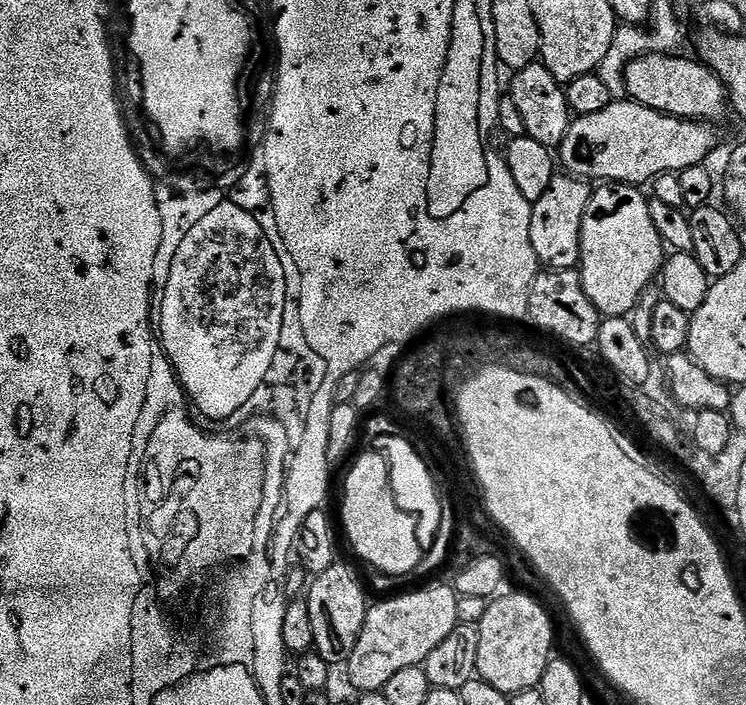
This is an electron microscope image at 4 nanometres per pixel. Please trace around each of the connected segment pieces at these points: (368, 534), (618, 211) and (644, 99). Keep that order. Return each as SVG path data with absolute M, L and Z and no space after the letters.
M367 450L351 461L352 469L344 480L344 505L340 516L344 519L344 532L352 548L368 564L373 564L388 576L415 573L420 566L422 551L415 537L416 520L398 508L391 492L388 462L379 452Z
M605 183L597 187L590 198L590 206L586 206L586 218L582 218L582 246L578 271L582 278L582 286L586 290L586 298L594 302L601 317L627 317L636 307L640 295L654 284L659 277L666 259L666 245L650 219L650 200L643 196L639 187L631 184Z
M649 52L647 56L639 56L624 71L624 85L628 91L627 99L635 104L646 106L650 110L665 112L667 116L676 116L679 120L698 120L701 122L717 122L724 115L729 115L728 90L706 65L701 64L699 59L687 60L681 54L665 54L662 52Z

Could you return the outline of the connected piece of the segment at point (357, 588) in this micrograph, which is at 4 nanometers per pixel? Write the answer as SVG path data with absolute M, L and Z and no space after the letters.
M343 562L331 564L319 573L308 588L306 599L310 610L310 626L314 626L314 651L329 666L347 661L348 655L358 642L358 634L370 607L370 600L364 597L364 588L356 581L356 576Z

